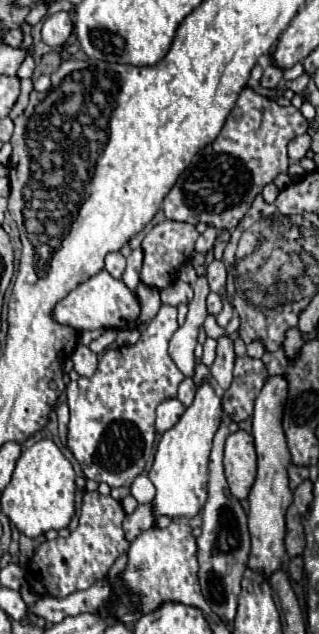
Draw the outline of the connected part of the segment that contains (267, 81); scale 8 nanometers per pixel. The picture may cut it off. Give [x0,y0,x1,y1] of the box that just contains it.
[261,65,283,87]

